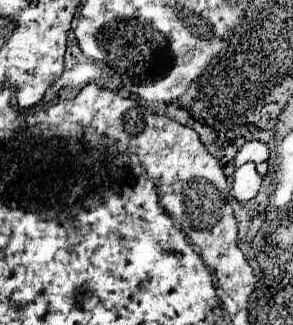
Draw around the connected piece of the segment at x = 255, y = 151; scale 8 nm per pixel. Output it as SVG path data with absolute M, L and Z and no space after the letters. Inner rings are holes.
M249 141L249 143L245 143L245 145L241 147L241 151L237 153L235 165L239 167L239 165L251 161L251 163L257 165L257 171L259 171L261 175L265 175L265 173L269 171L267 159L269 159L269 147L267 147L267 143L263 143L263 141Z

